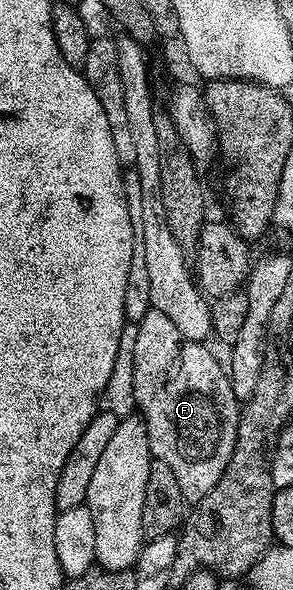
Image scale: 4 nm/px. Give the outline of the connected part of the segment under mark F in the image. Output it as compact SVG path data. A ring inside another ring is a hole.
M149 310L142 317L140 323L137 324L137 332L139 337L135 341L135 401L137 402L137 411L147 425L147 437L149 438L149 453L152 458L163 461L175 473L175 478L179 480L179 489L183 492L186 504L196 505L200 499L207 497L207 493L211 493L211 489L215 489L215 485L223 477L223 473L227 469L227 465L231 461L231 453L235 449L235 441L237 440L237 423L241 419L239 410L239 400L231 389L231 381L229 380L226 368L205 348L204 342L188 339L183 337L183 333L179 333L179 328L171 321L171 317L167 317L167 313L159 313L158 311Z

